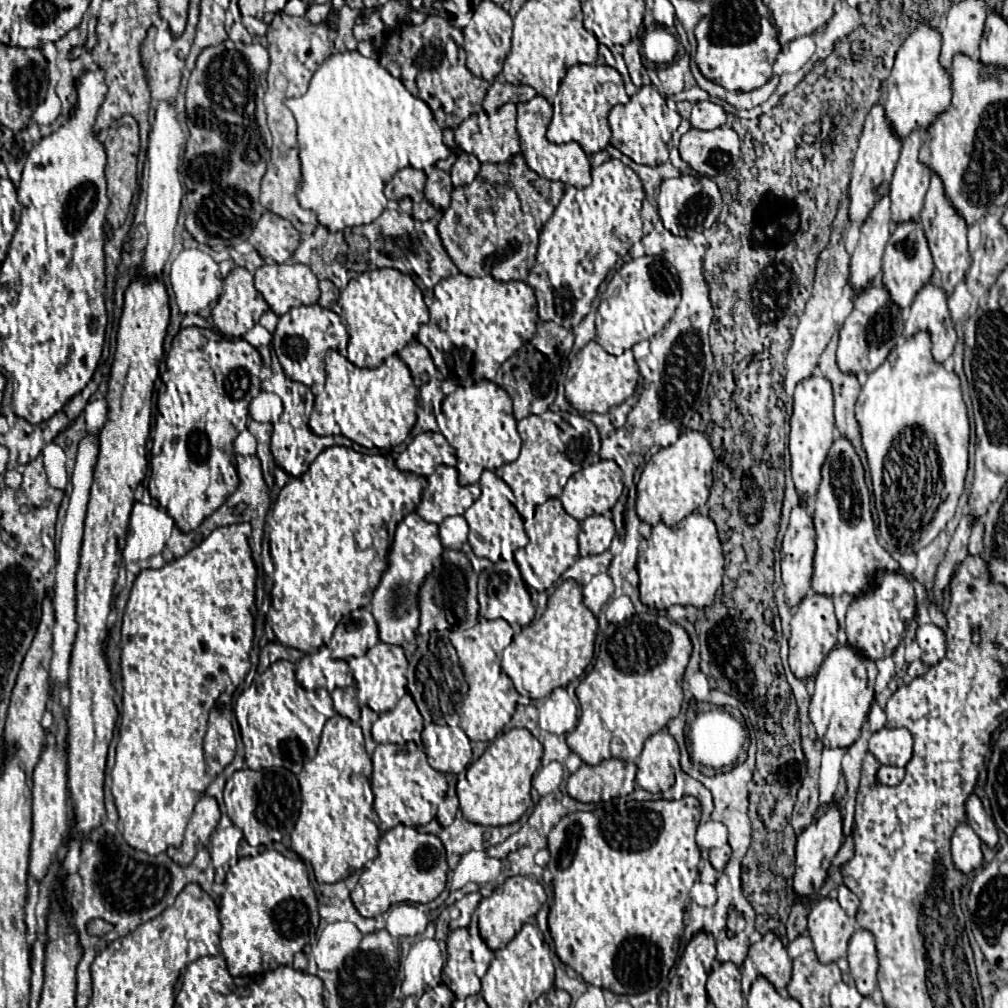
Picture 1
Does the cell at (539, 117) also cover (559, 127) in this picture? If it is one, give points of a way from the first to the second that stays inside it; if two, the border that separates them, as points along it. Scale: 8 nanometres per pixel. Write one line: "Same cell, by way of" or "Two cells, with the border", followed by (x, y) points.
Two cells, with the border (551, 101), (553, 116), (546, 132), (548, 141), (557, 145), (571, 142), (578, 143), (588, 156)

